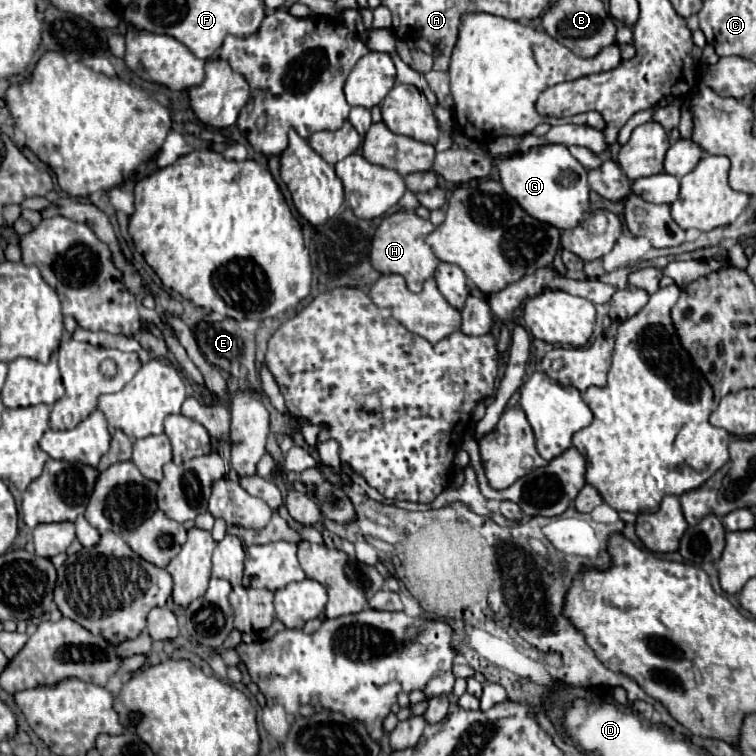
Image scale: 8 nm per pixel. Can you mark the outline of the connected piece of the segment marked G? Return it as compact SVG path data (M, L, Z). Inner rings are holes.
M565 145L535 147L525 155L495 159L501 185L531 217L555 225L557 229L573 229L581 223L589 209L589 181L585 167L569 153Z

